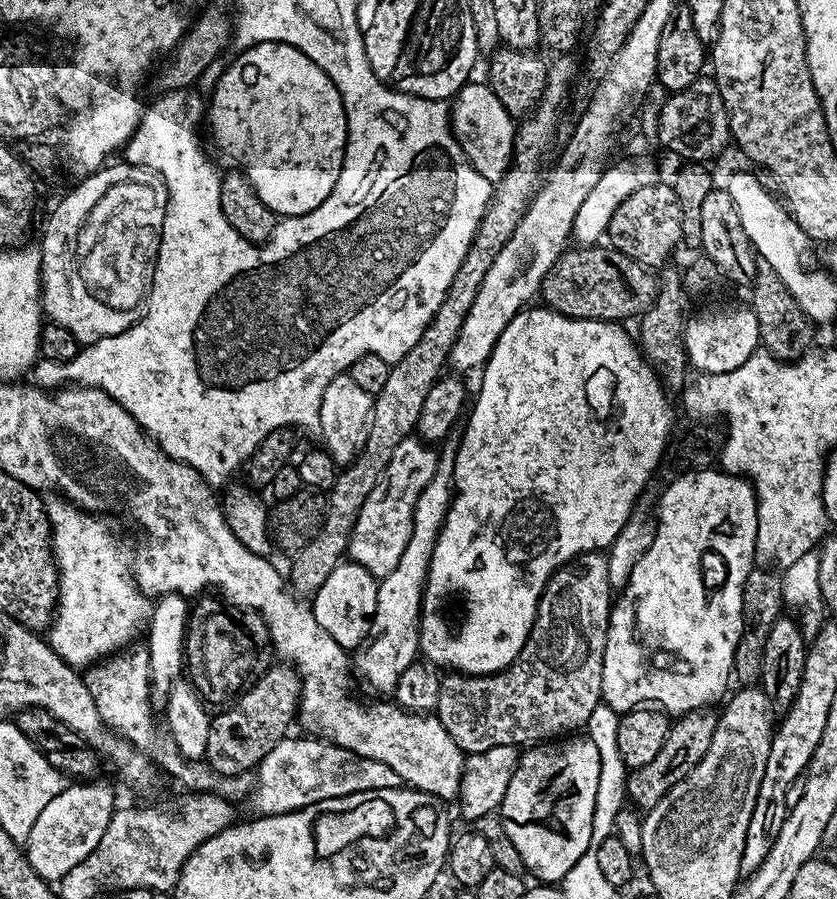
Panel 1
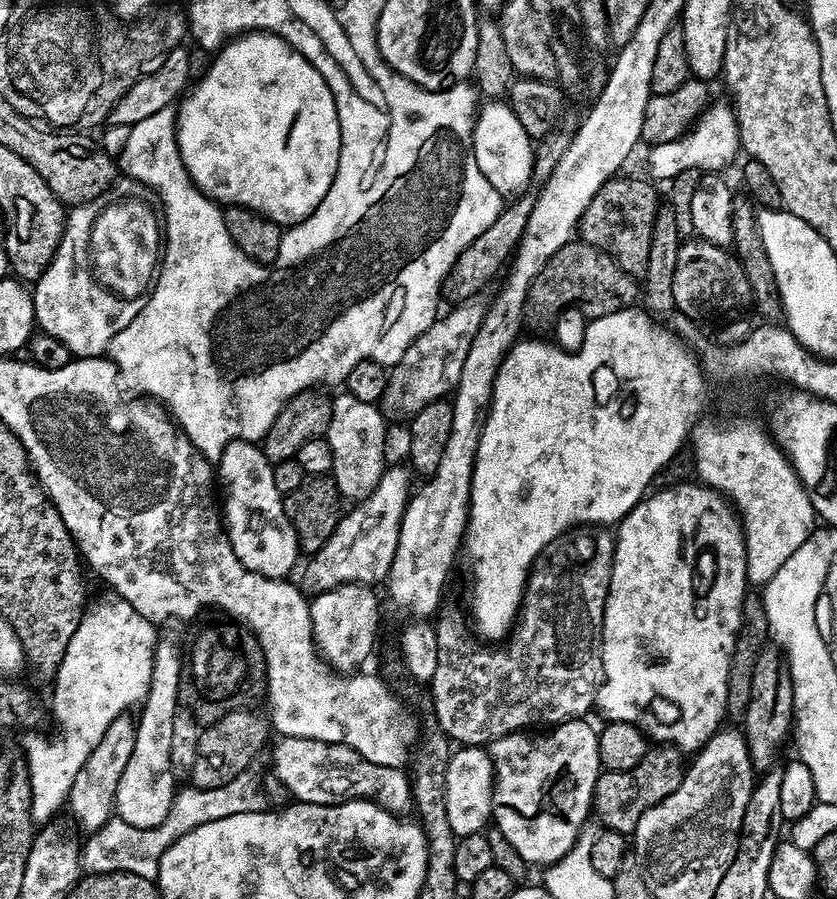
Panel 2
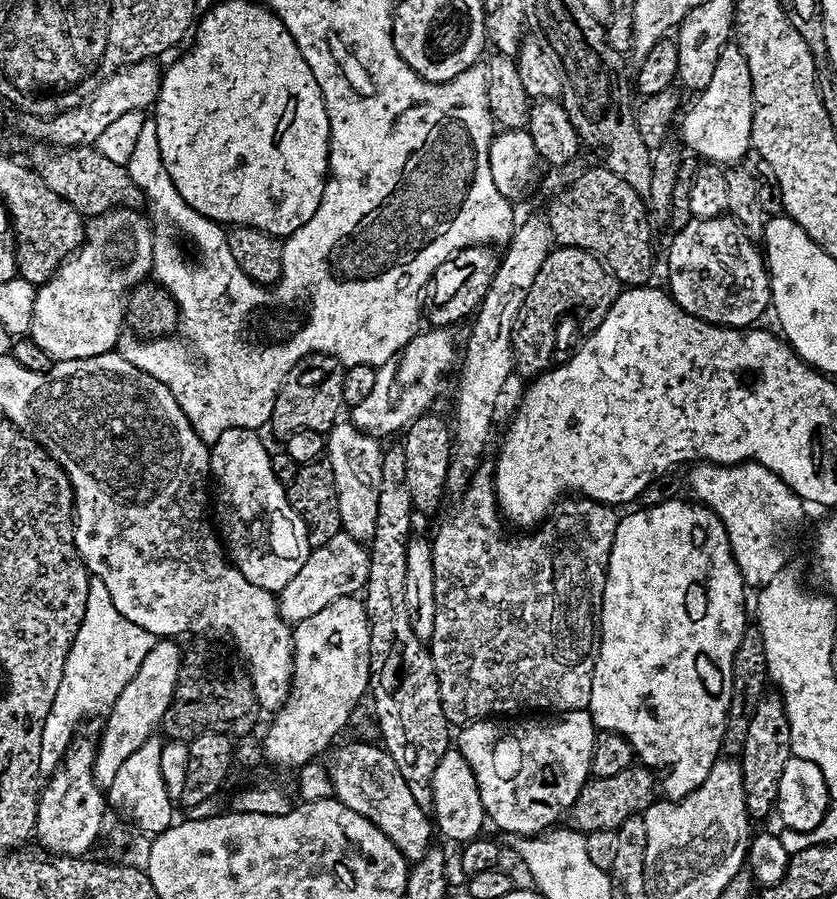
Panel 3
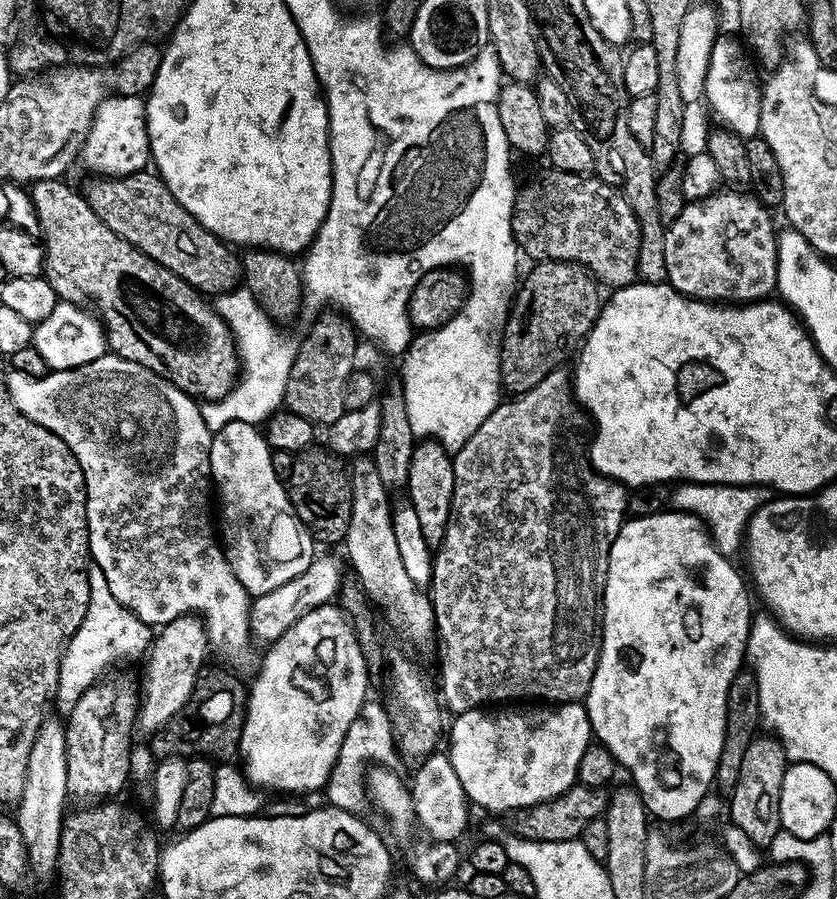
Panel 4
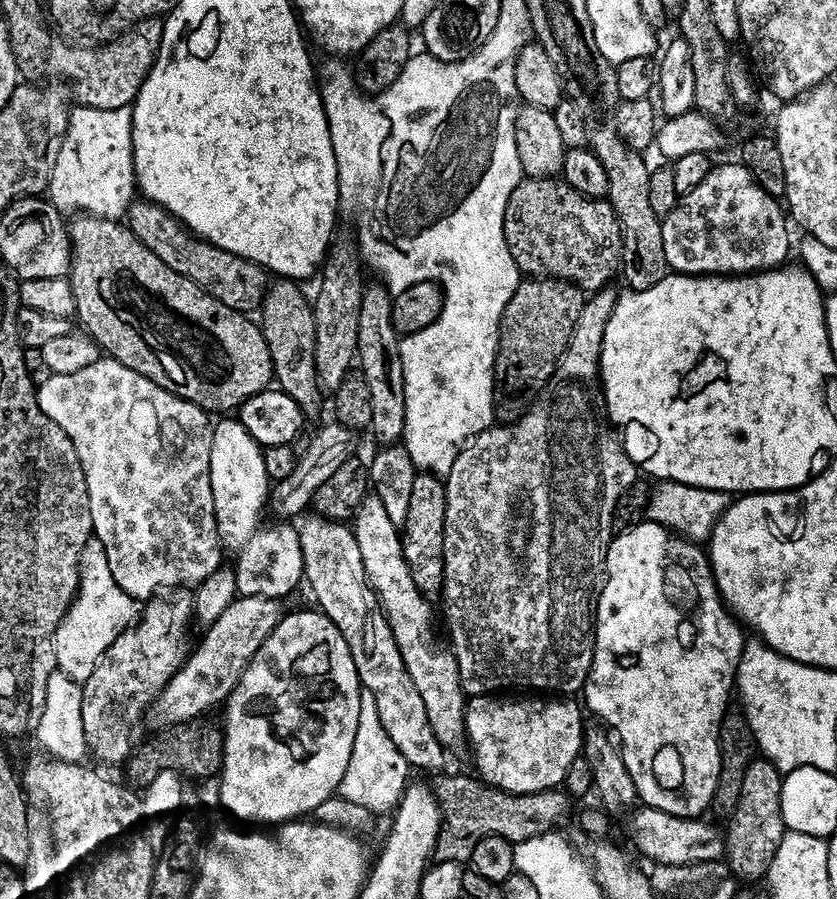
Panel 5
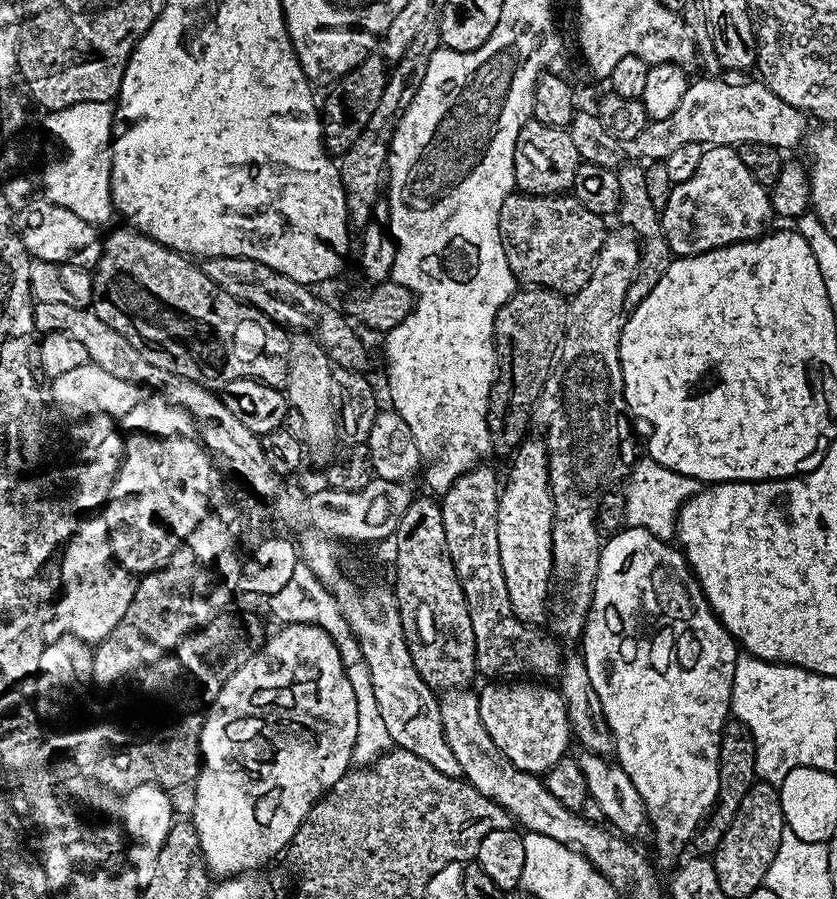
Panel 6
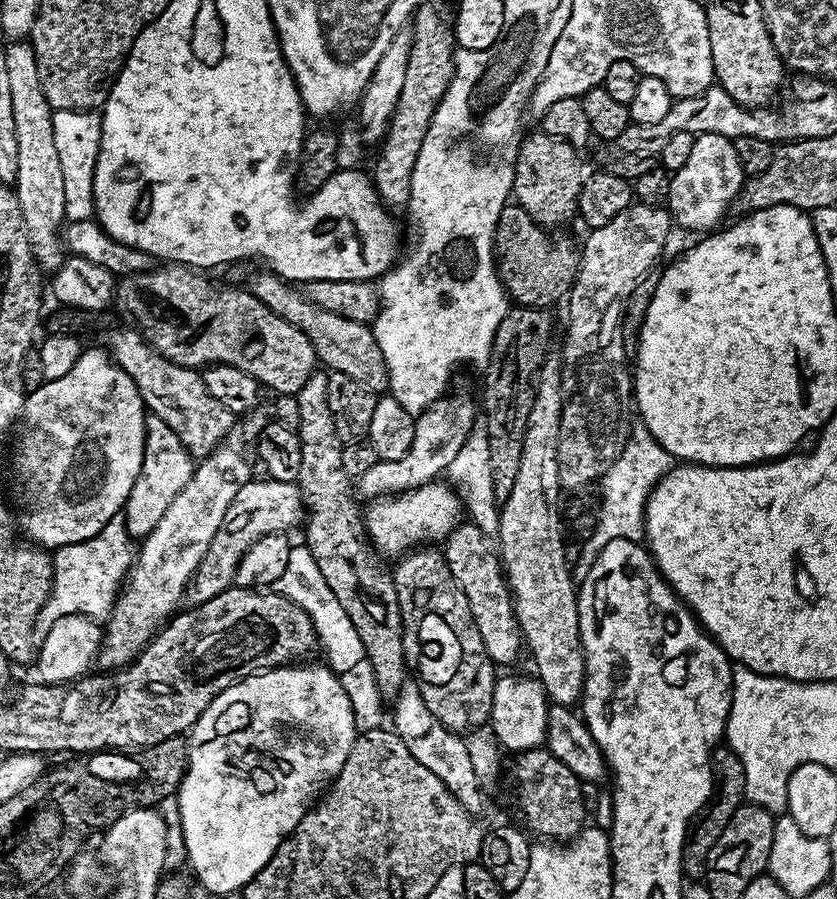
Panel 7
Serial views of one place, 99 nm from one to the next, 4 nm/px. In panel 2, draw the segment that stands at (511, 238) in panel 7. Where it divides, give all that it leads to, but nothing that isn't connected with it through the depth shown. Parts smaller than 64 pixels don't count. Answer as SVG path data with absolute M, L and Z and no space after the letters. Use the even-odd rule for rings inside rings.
M613 178L600 187L592 205L580 219L578 236L583 243L592 244L613 256L633 276L642 278L648 269L656 211L661 208L662 200L656 197L655 183L620 179Z

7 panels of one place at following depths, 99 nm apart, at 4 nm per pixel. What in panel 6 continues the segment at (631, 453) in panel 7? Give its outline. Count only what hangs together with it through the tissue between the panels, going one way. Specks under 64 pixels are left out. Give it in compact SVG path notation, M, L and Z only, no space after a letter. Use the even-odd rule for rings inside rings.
M651 458L637 459L622 488L625 502L624 519L631 527L646 530L659 540L671 541L678 532L680 508L690 497L701 491L701 488L701 481L678 474Z

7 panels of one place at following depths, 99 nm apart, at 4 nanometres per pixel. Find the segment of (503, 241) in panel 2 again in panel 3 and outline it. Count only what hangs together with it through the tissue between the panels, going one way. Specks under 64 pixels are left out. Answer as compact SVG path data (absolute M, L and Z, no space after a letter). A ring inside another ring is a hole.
M475 244L473 248L463 248L458 250L434 274L428 279L428 285L424 287L422 293L422 312L425 321L435 328L450 328L452 324L462 321L466 316L471 317L480 303L486 298L486 290L490 290L490 282L494 282L494 274L497 266L500 265L500 256L497 249L492 246Z

